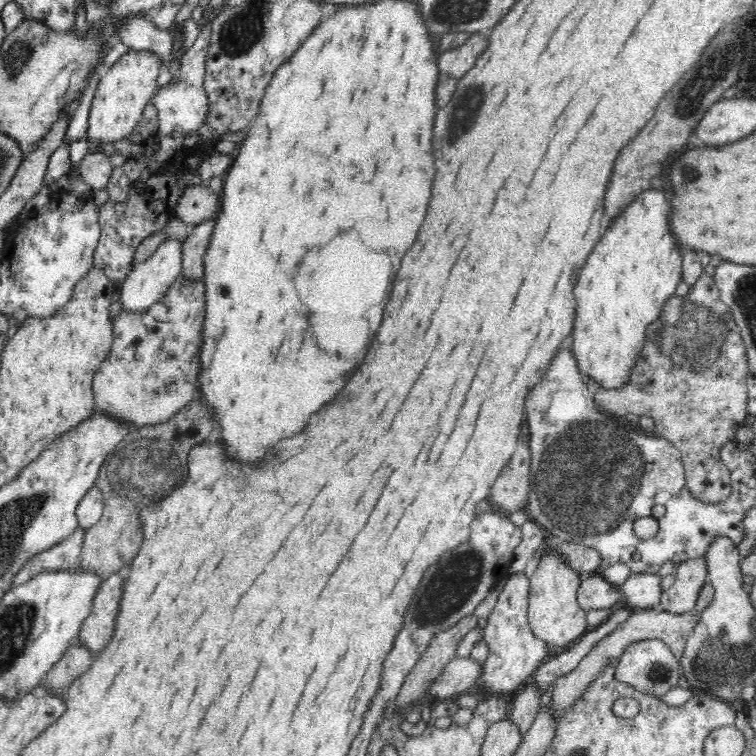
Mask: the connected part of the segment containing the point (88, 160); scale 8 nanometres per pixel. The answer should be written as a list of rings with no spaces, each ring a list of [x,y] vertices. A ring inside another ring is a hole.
[[[92,148],[81,160],[81,177],[92,190],[107,190],[114,168],[107,153]]]

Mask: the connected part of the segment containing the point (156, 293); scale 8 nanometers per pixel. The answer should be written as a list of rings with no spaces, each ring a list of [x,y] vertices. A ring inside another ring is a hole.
[[[166,236],[152,256],[148,256],[146,260],[135,264],[131,268],[131,272],[122,280],[121,288],[121,304],[130,310],[143,310],[154,304],[158,298],[165,296],[166,290],[178,277],[181,277],[182,268],[182,240]]]

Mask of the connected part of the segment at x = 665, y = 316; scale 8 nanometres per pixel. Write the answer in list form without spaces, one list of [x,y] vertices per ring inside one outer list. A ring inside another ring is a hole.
[[[705,271],[701,273],[700,279],[696,284],[690,288],[689,293],[685,297],[678,297],[676,294],[665,304],[660,319],[655,320],[652,327],[648,332],[645,347],[643,348],[641,358],[638,359],[637,365],[633,372],[633,379],[631,384],[624,388],[618,389],[617,391],[606,390],[602,388],[595,388],[595,401],[602,410],[606,410],[614,415],[623,416],[627,412],[635,414],[642,414],[642,416],[650,416],[655,421],[655,431],[663,439],[668,440],[670,444],[673,444],[678,452],[681,454],[683,465],[685,468],[686,481],[690,491],[696,495],[696,497],[710,502],[717,502],[725,500],[731,492],[731,479],[730,470],[728,466],[722,461],[720,457],[720,448],[730,442],[730,440],[736,439],[736,432],[738,428],[748,423],[751,420],[749,414],[749,394],[747,387],[747,376],[748,376],[748,363],[747,363],[747,348],[741,337],[740,329],[738,324],[734,322],[734,317],[731,315],[731,310],[726,306],[726,303],[721,299],[721,293],[719,286],[716,284],[715,279]]]

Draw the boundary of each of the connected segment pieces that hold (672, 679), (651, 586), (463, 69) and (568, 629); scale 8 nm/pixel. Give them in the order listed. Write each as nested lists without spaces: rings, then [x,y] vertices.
[[[658,639],[641,640],[626,647],[612,668],[612,679],[616,683],[628,685],[639,693],[652,697],[664,694],[678,685],[680,675],[679,659],[666,643]]]
[[[633,572],[627,578],[627,580],[617,586],[618,591],[620,591],[622,606],[626,607],[631,611],[648,611],[652,609],[659,609],[660,600],[662,594],[662,577],[660,574],[654,573],[636,573]]]
[[[474,33],[464,44],[442,51],[438,55],[435,61],[438,73],[457,81],[474,66],[476,58],[484,52],[484,48],[486,48],[486,38],[482,38],[479,33]]]
[[[555,556],[541,558],[539,565],[535,565],[529,575],[527,620],[532,635],[547,648],[562,650],[572,646],[590,630],[587,614],[582,611],[576,598],[581,577],[568,569],[566,563],[562,565],[562,561]]]

